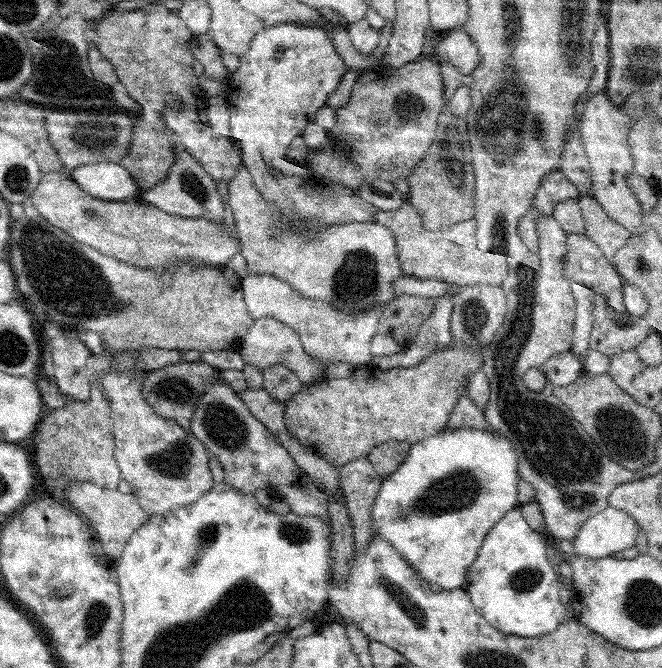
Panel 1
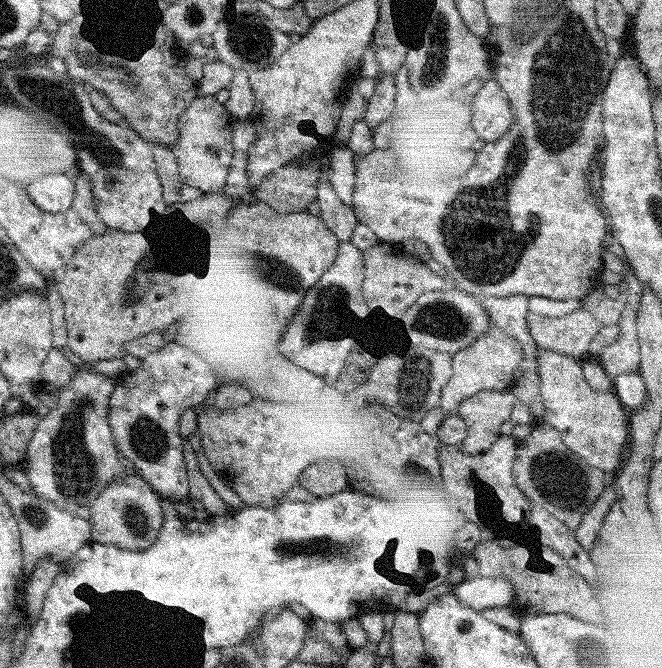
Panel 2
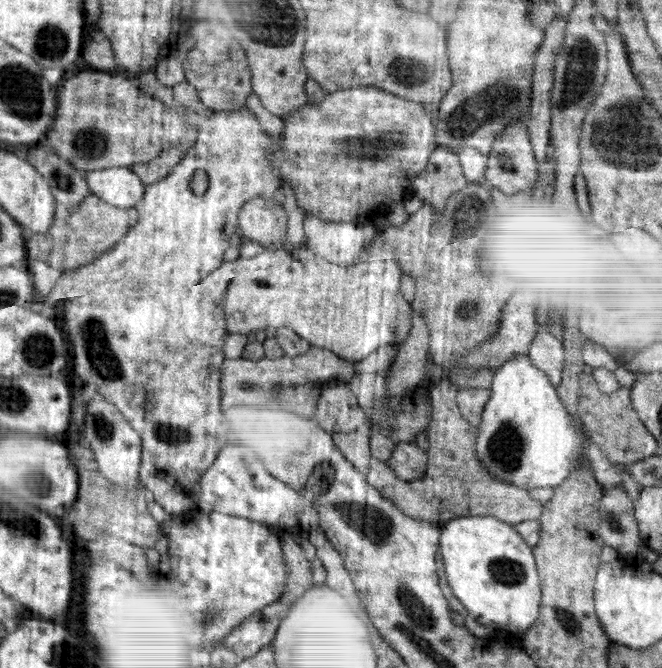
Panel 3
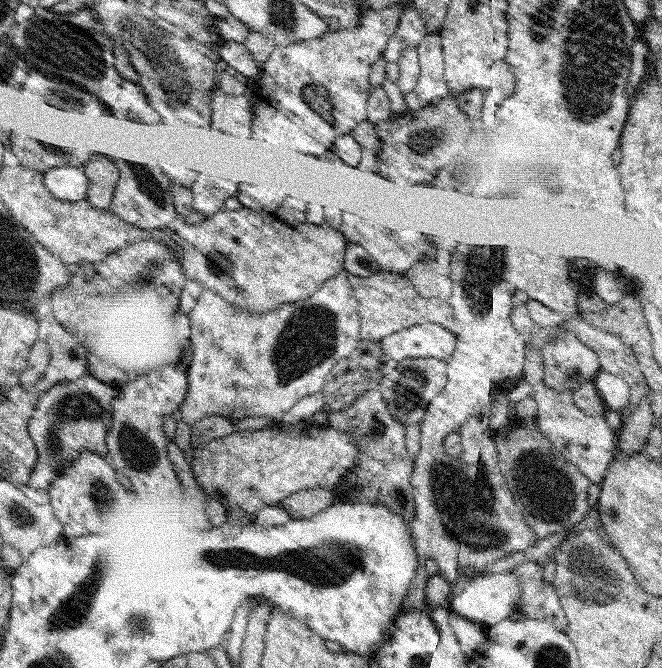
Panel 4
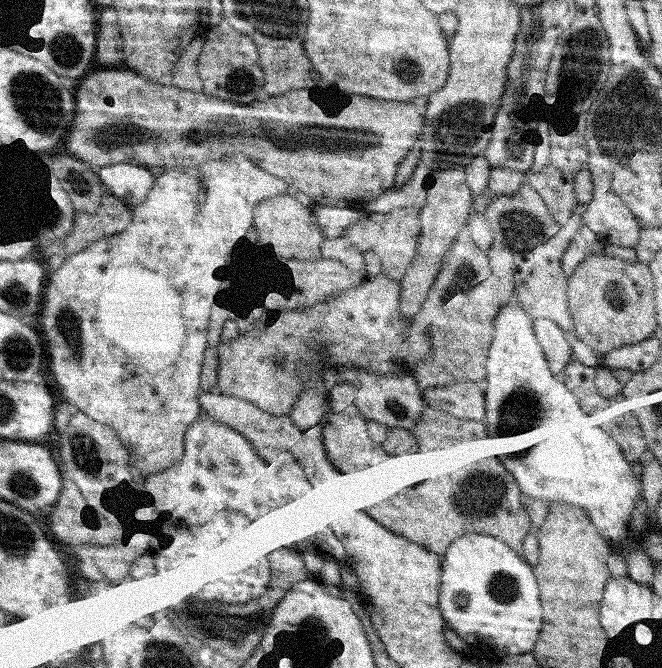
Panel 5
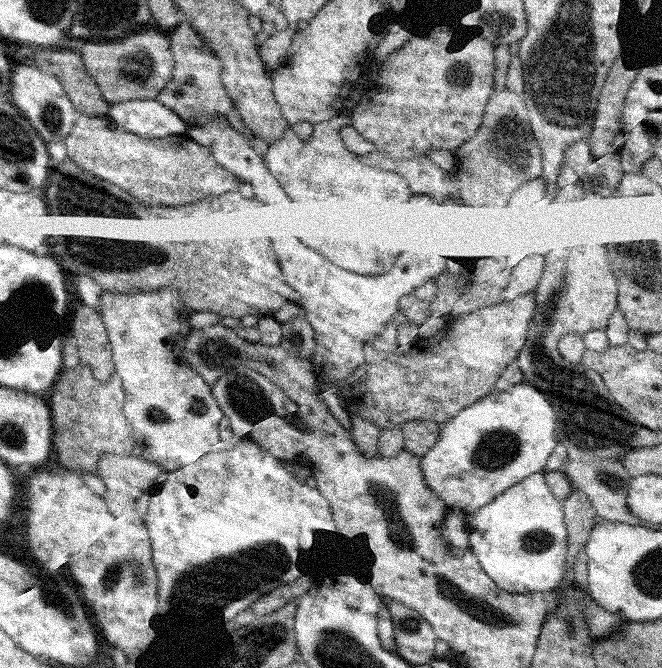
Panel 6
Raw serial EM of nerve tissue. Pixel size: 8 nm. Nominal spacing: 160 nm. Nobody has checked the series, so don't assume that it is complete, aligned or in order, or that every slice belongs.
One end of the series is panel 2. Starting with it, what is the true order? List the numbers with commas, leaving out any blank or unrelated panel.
2, 4, 1, 6, 3, 5

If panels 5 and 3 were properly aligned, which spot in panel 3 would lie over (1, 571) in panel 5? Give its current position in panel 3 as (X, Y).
(33, 580)

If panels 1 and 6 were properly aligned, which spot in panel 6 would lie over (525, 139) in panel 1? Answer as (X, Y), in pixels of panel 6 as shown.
(579, 102)

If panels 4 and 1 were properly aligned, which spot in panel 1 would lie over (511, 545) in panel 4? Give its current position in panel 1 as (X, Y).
(595, 489)

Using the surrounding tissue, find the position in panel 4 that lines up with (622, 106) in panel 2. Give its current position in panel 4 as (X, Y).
(643, 82)

